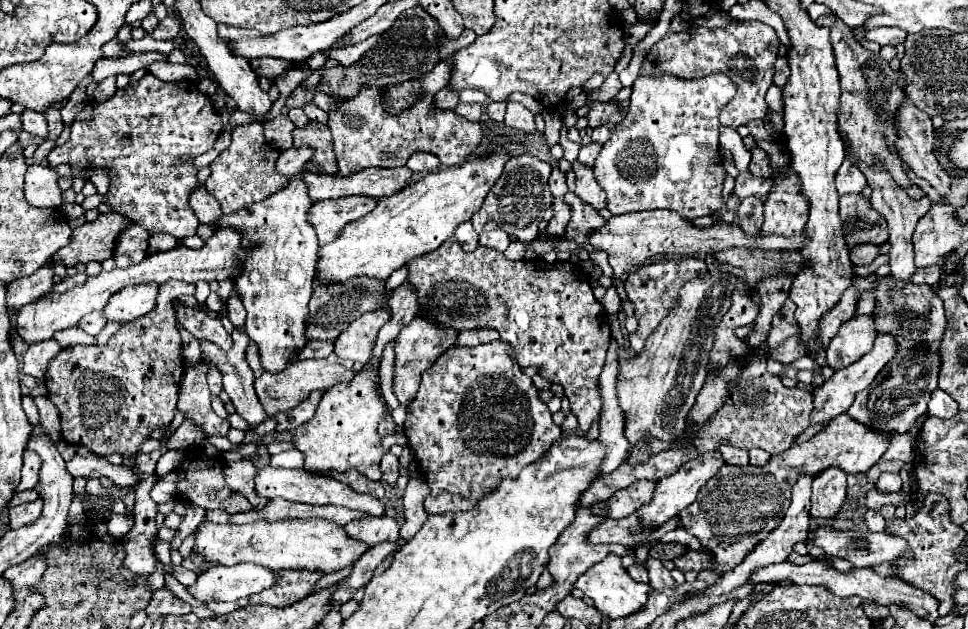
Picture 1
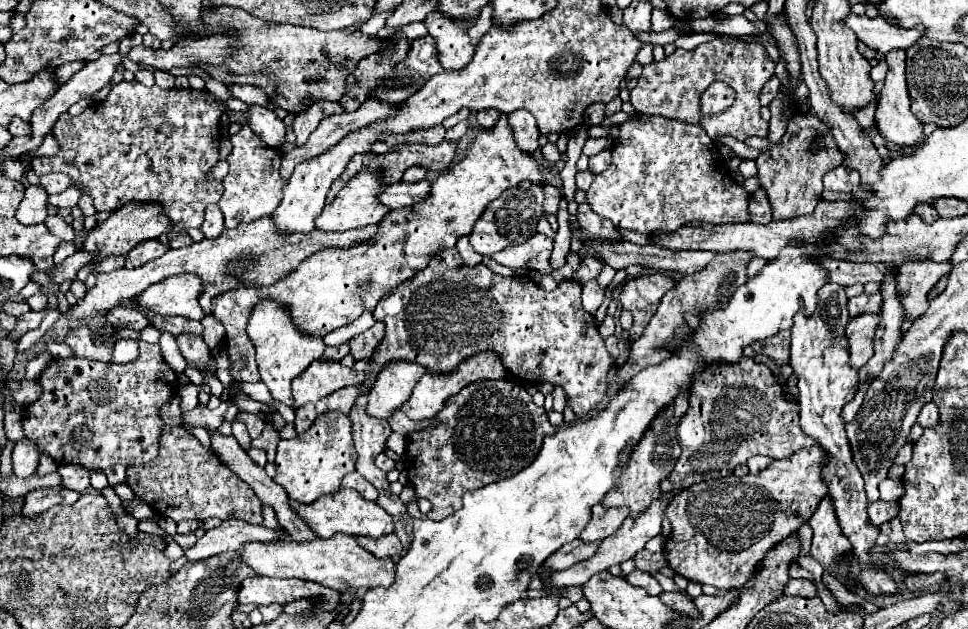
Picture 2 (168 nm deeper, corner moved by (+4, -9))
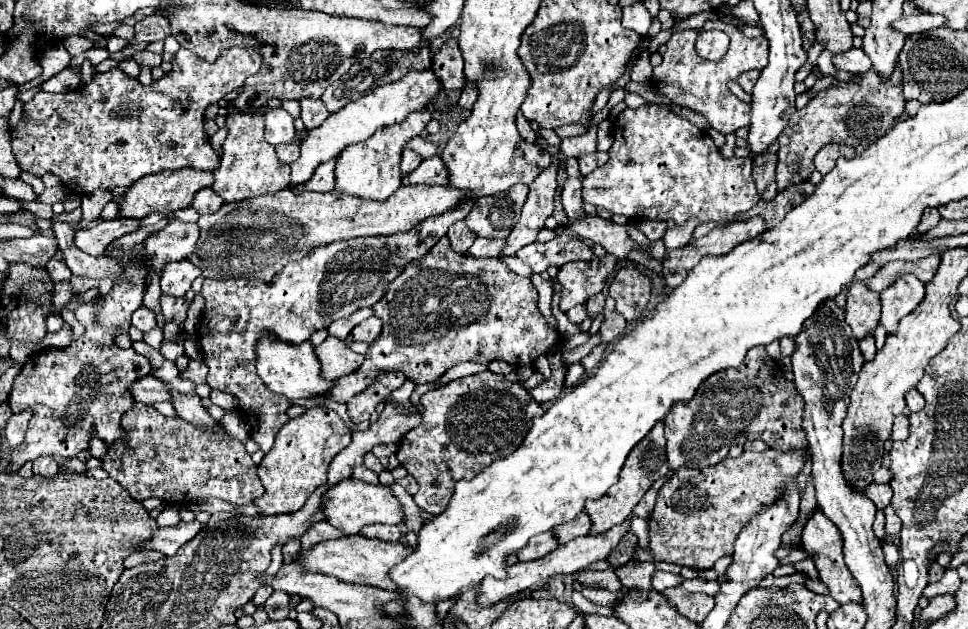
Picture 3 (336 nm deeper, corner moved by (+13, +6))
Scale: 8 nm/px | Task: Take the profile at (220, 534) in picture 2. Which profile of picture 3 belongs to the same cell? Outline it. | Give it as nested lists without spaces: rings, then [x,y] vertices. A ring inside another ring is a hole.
[[[198,520],[180,522],[176,526],[168,526],[168,528],[158,528],[152,534],[152,540],[144,542],[142,548],[152,548],[166,556],[174,556],[182,544],[190,542],[190,538],[194,538],[200,532],[200,528],[202,528],[202,522],[198,522]]]

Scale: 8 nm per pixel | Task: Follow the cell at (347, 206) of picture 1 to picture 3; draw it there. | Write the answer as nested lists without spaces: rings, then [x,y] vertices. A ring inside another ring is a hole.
[[[428,110],[414,112],[402,124],[382,128],[376,134],[372,134],[368,140],[344,148],[336,162],[336,188],[334,190],[342,192],[342,194],[364,198],[364,200],[378,200],[378,202],[386,200],[402,184],[400,154],[404,150],[404,144],[410,138],[418,136],[430,120],[432,120],[432,114]]]

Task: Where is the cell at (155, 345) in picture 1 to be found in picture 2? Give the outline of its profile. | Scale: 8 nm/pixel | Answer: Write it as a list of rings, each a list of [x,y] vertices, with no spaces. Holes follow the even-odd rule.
[[[139,341],[141,355],[131,363],[101,363],[91,359],[51,359],[47,369],[37,379],[41,397],[23,413],[25,437],[35,441],[55,463],[81,465],[85,469],[107,469],[111,465],[149,463],[159,451],[159,431],[163,421],[159,407],[177,393],[177,375],[169,373],[169,365],[161,357],[159,345]]]

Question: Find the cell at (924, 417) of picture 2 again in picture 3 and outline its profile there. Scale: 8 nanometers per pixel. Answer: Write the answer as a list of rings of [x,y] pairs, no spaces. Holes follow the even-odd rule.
[[[910,390],[906,394],[906,404],[908,404],[910,412],[918,412],[918,410],[924,408],[924,398],[922,398],[922,394],[918,390]]]

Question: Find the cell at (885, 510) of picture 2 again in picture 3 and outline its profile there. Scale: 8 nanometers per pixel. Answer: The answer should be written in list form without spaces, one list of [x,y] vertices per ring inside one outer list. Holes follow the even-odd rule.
[[[872,482],[866,488],[866,496],[876,504],[876,508],[886,508],[890,504],[892,490],[890,490],[888,484],[876,484],[876,482]]]

